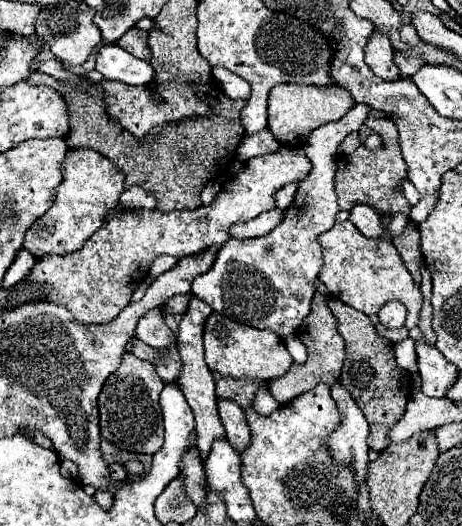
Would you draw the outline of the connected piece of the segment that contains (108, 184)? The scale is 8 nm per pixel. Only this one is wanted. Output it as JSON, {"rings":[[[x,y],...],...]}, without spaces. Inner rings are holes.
{"rings":[[[71,149],[61,163],[63,181],[55,189],[55,201],[51,209],[41,215],[25,233],[23,247],[35,257],[49,253],[73,253],[81,249],[83,243],[101,227],[105,215],[115,209],[123,187],[123,173],[115,169],[115,163],[91,149]]]}

